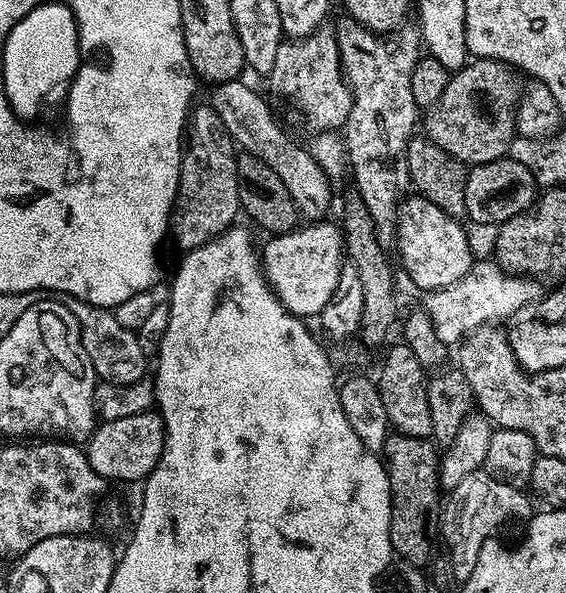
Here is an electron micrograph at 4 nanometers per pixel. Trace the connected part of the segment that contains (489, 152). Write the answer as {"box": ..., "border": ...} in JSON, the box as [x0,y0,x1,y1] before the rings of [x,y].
{"box":[423,58,523,166],"border":[[[477,58],[456,69],[449,77],[447,90],[443,90],[443,98],[424,113],[423,136],[466,166],[502,159],[517,130],[517,104],[523,84],[516,75],[502,60]]]}

